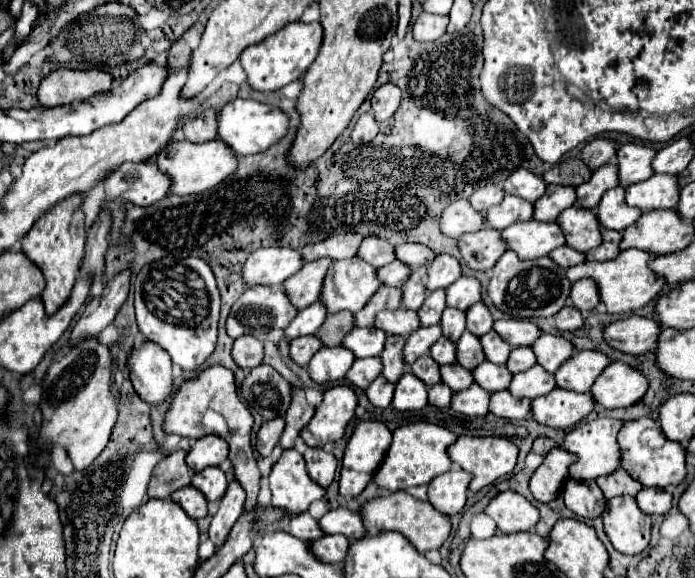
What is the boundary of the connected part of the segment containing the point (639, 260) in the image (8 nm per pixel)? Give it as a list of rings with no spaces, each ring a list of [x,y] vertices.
[[[626,249],[622,251],[616,259],[612,261],[588,261],[582,265],[574,265],[566,271],[566,277],[574,283],[582,277],[592,277],[598,283],[600,289],[600,301],[606,305],[608,313],[628,313],[644,307],[650,303],[666,285],[666,279],[656,275],[650,267],[650,253],[648,251],[638,251],[638,249]]]

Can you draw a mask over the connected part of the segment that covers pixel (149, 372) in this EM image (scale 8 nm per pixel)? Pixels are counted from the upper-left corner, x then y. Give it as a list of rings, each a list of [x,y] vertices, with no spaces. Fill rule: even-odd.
[[[142,341],[140,345],[134,345],[126,365],[136,393],[146,403],[160,403],[174,391],[172,361],[156,343]]]

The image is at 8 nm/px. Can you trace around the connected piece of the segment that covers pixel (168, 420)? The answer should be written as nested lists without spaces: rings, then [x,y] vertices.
[[[210,365],[204,371],[200,371],[198,377],[184,381],[176,389],[170,409],[164,415],[164,431],[176,433],[176,435],[188,437],[188,439],[198,439],[206,433],[212,433],[208,427],[204,427],[200,423],[200,417],[204,415],[206,409],[214,409],[226,421],[226,433],[222,435],[222,439],[230,445],[230,461],[234,465],[234,479],[246,491],[246,511],[250,511],[256,505],[256,495],[260,489],[260,471],[256,467],[256,459],[254,459],[254,451],[252,451],[252,443],[250,443],[250,431],[252,431],[254,419],[252,419],[248,407],[238,397],[232,371],[226,369],[224,365]]]

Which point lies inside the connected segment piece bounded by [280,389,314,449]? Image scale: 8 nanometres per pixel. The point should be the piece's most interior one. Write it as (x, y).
(299, 413)

